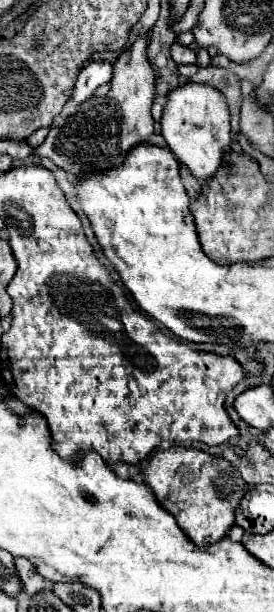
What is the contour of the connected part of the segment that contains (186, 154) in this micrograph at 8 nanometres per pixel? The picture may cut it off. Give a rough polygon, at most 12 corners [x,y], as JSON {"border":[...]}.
{"border":[[220,90],[168,92],[166,146],[202,182],[232,146]]}

